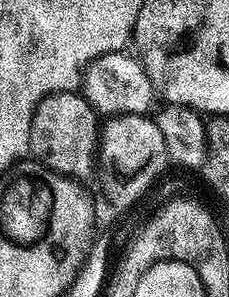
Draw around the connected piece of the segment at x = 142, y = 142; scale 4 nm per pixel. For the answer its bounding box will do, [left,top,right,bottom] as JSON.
[98,116,169,211]

